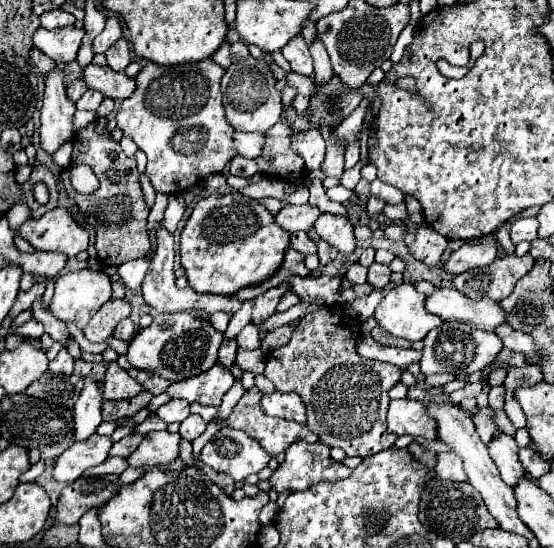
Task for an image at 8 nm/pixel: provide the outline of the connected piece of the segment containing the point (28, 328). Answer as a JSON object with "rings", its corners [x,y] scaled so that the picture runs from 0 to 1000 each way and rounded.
{"rings":[[[56,580],[52,588],[45,588],[34,602],[31,602],[34,609],[45,609],[45,613],[60,613],[60,617],[70,617],[74,609],[78,609],[78,595],[63,584],[63,580]]]}

